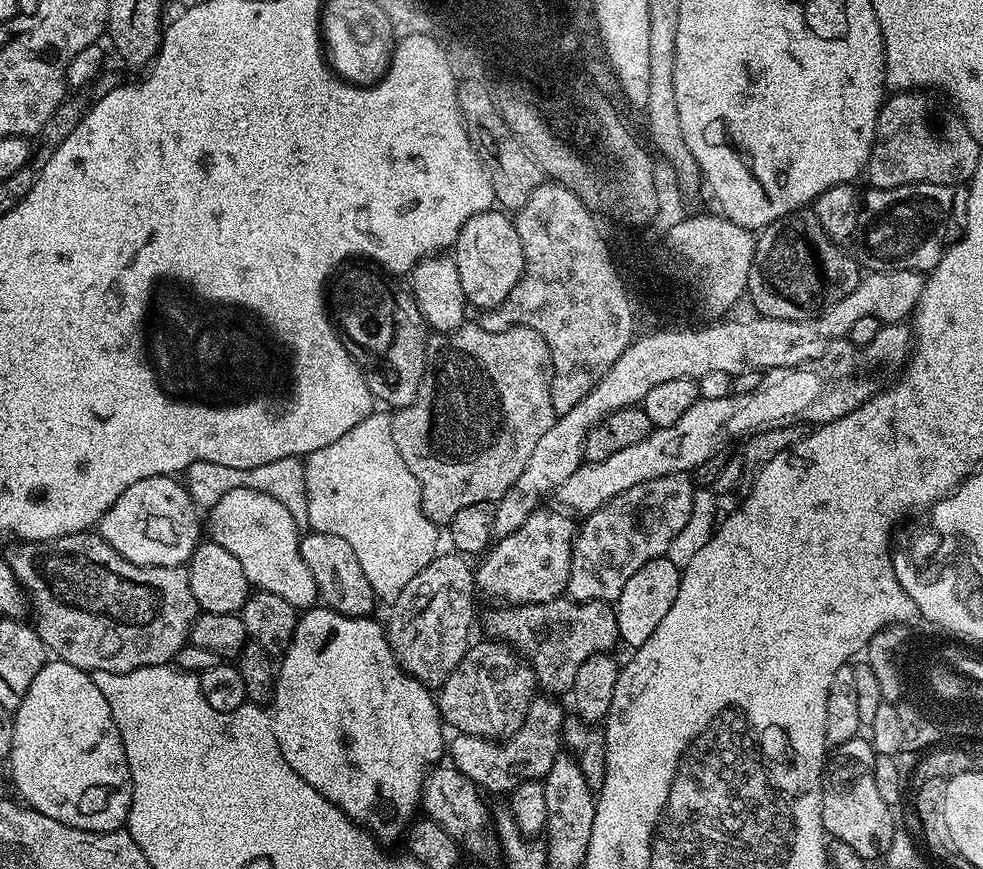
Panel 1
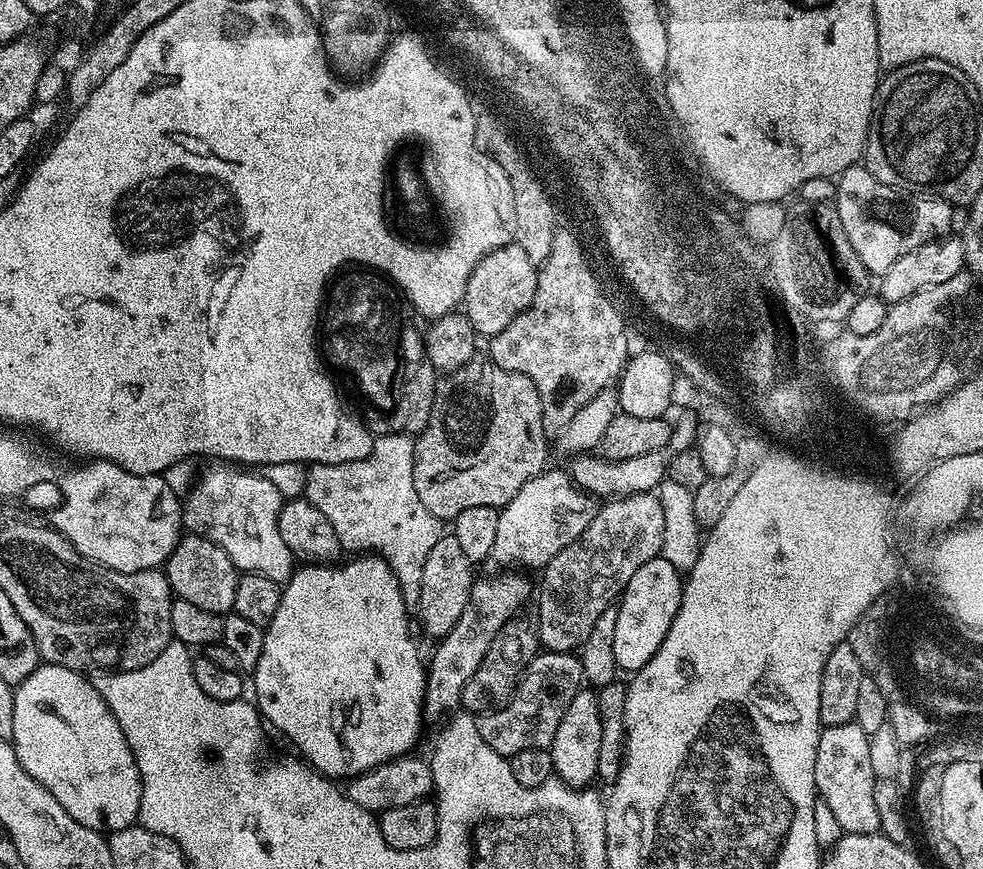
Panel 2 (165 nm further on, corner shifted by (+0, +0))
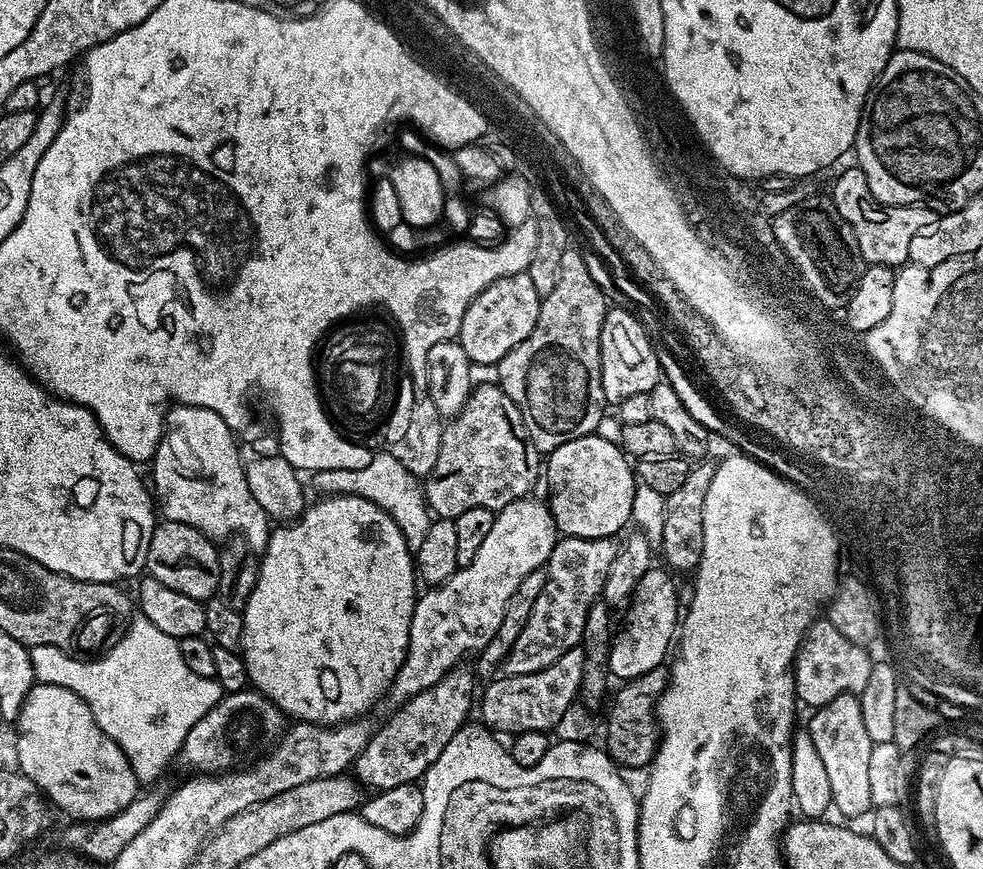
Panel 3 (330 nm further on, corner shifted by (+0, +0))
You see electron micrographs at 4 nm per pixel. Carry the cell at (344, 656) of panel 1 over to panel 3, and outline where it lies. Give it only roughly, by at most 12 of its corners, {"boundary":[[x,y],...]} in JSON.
{"boundary":[[361,496],[269,531],[251,687],[345,724],[387,693],[413,549]]}

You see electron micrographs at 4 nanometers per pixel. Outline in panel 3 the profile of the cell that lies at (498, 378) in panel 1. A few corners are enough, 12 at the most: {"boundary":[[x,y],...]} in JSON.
{"boundary":[[499,386],[473,387],[423,481],[454,518],[525,499],[542,456]]}

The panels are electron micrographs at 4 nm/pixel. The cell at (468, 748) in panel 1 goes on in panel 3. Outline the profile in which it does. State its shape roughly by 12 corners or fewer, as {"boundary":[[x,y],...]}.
{"boundary":[[584,649],[479,697],[493,733],[548,732],[577,703]]}

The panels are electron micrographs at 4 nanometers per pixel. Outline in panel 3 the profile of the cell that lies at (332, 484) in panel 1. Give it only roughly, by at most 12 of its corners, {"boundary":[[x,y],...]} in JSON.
{"boundary":[[389,452],[362,470],[322,470],[321,493],[382,506],[409,548],[430,509],[422,484]]}

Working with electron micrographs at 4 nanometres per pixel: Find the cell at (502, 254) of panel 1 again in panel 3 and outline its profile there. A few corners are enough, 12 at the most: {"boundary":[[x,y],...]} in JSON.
{"boundary":[[526,270],[470,302],[458,339],[499,364],[530,338],[541,299]]}

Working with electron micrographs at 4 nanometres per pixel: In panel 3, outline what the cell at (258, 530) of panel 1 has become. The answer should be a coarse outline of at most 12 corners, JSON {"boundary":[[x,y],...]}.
{"boundary":[[176,404],[150,461],[163,519],[268,544],[233,429]]}

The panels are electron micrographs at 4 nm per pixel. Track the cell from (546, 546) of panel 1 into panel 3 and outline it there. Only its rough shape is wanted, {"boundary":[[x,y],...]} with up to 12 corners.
{"boundary":[[464,666],[399,705],[356,755],[385,792],[415,784],[473,711]]}

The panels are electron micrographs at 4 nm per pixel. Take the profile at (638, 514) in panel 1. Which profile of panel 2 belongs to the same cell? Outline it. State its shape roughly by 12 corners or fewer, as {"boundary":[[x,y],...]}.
{"boundary":[[655,491],[618,496],[542,569],[540,643],[579,649],[660,555]]}

